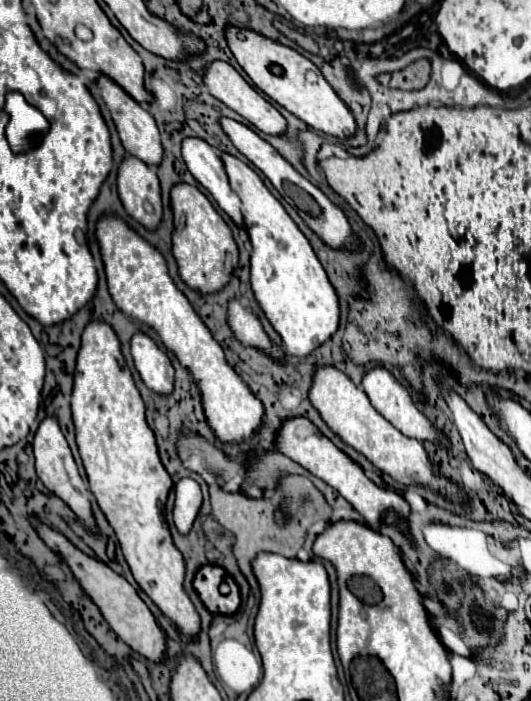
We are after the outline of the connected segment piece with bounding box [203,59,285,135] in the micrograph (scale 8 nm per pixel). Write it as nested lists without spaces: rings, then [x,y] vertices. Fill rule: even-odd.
[[[211,61],[205,69],[205,75],[203,75],[203,85],[209,89],[209,93],[213,97],[217,97],[219,101],[223,101],[227,107],[231,107],[233,111],[237,111],[241,117],[245,117],[253,127],[257,127],[259,131],[263,133],[269,133],[269,135],[281,135],[285,131],[285,117],[255,89],[251,87],[243,75],[227,61]]]

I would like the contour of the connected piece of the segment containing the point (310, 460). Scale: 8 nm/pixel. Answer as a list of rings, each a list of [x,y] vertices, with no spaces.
[[[305,417],[283,419],[281,427],[277,429],[275,447],[277,447],[279,453],[287,455],[289,459],[293,459],[301,467],[305,467],[311,475],[319,477],[321,481],[325,481],[327,485],[331,485],[333,489],[337,489],[361,513],[361,517],[371,527],[379,523],[381,515],[387,509],[397,509],[403,517],[407,517],[407,513],[409,513],[407,501],[399,493],[395,493],[391,489],[379,489],[371,479],[367,479],[367,475],[363,473],[361,465],[357,461],[353,461],[349,455],[345,455],[339,447],[335,447],[333,441],[327,439],[309,419],[305,419]]]

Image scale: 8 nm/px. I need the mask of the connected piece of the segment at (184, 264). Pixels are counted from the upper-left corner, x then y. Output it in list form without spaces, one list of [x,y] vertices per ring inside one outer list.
[[[177,183],[171,187],[171,209],[173,209],[173,225],[175,225],[171,237],[173,241],[171,251],[177,261],[183,283],[199,293],[221,291],[229,283],[229,277],[225,275],[225,257],[231,243],[235,243],[231,227],[217,213],[217,209],[207,199],[207,195],[189,183]]]

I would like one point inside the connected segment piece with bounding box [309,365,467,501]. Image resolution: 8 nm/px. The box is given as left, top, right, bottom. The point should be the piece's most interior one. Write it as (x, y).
(346, 409)

